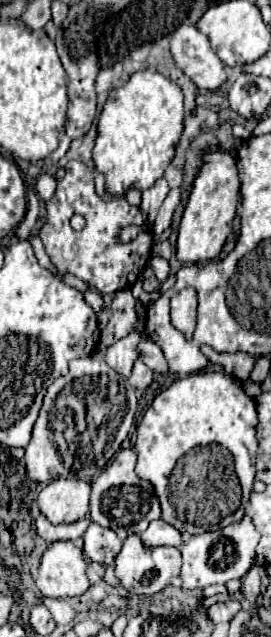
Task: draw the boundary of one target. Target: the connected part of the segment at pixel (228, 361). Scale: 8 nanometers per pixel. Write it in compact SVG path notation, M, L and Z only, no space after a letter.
M202 346L202 352L212 360L212 362L218 362L224 372L228 372L228 376L232 376L236 382L246 382L250 372L252 372L252 366L254 366L254 358L244 354L244 352L238 352L238 354L216 354L210 346Z

